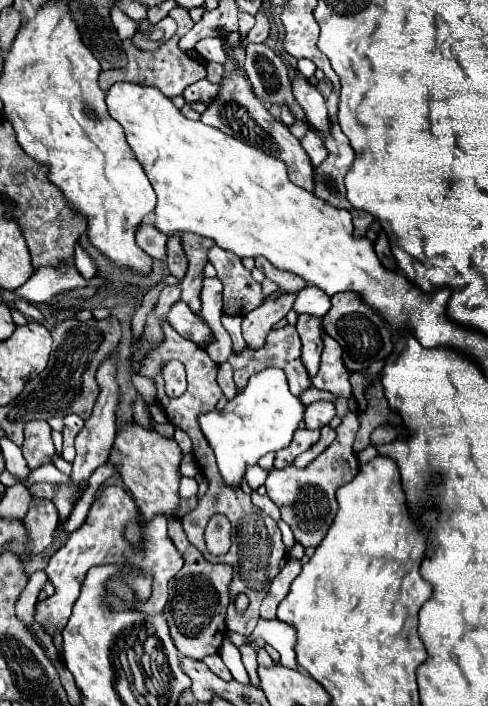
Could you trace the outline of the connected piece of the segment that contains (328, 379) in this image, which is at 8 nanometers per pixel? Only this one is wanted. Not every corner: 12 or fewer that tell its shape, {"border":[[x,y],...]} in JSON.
{"border":[[324,337],[320,371],[312,385],[346,397],[352,395],[348,369],[338,341]]}

